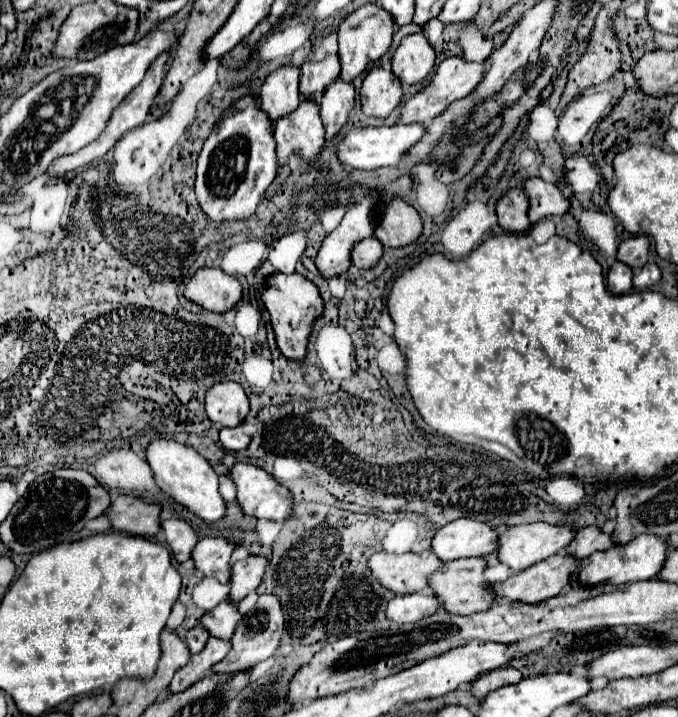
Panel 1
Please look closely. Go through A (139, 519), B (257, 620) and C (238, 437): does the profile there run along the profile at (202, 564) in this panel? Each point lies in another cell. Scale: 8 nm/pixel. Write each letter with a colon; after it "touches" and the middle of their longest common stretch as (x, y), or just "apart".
A: apart
B: apart
C: apart

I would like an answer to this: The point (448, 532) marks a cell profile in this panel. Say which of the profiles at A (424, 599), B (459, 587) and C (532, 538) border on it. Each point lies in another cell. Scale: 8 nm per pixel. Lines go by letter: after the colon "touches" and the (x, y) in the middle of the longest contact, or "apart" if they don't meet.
A: apart
B: touches (464, 557)
C: touches (498, 540)

